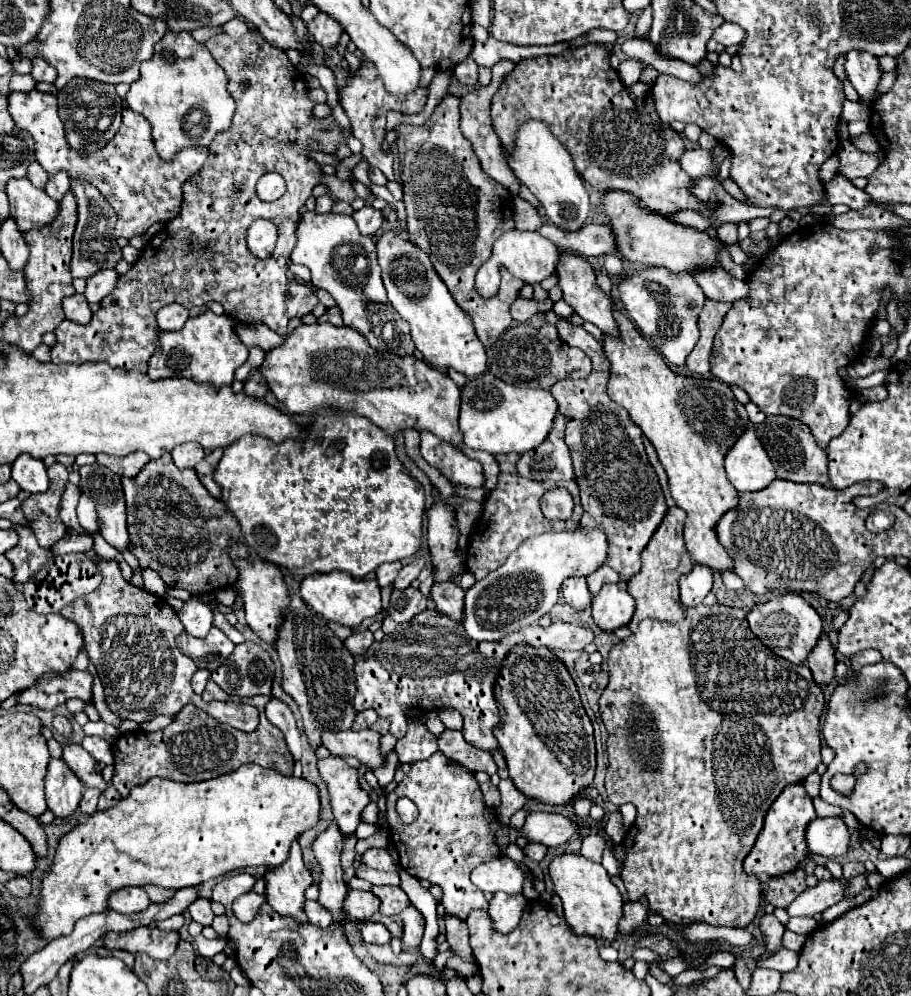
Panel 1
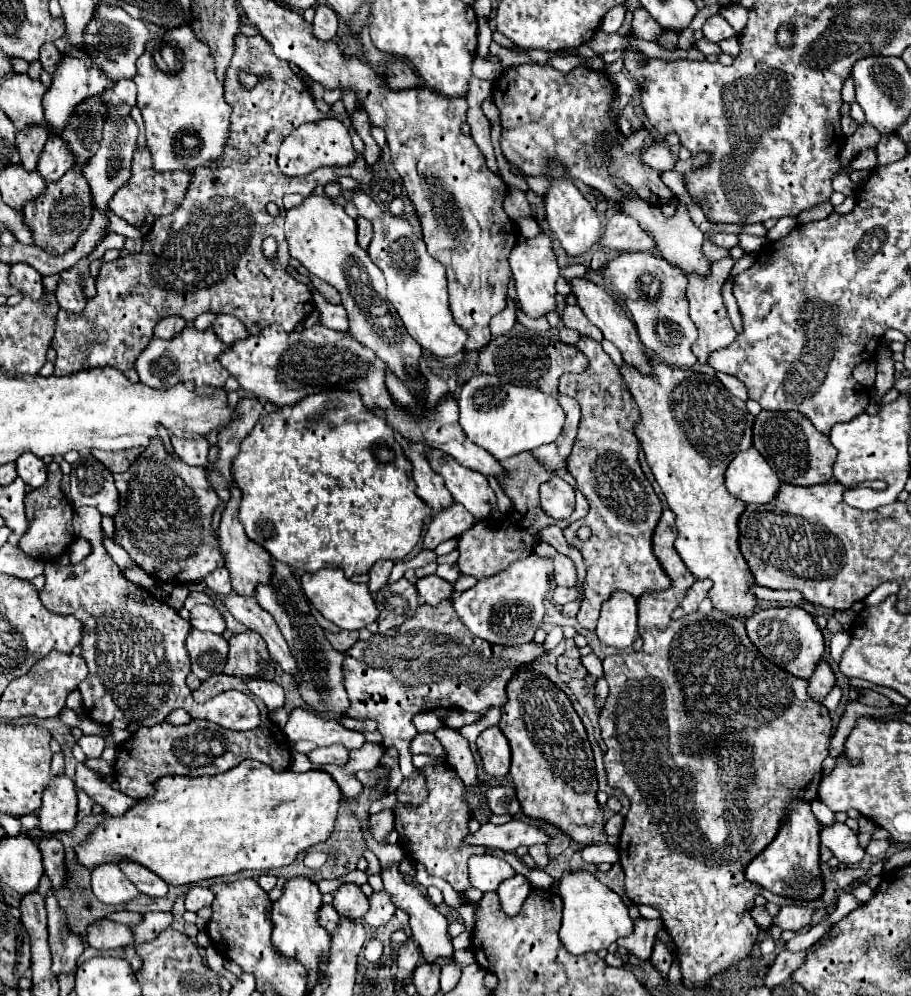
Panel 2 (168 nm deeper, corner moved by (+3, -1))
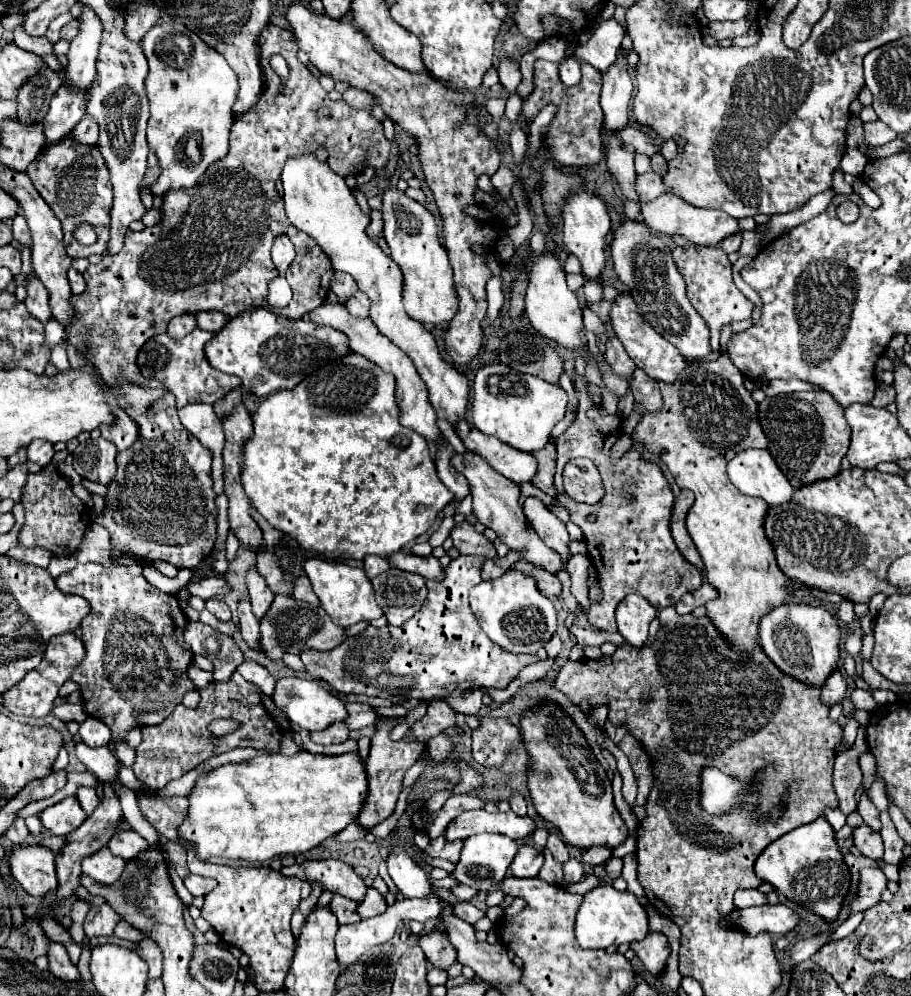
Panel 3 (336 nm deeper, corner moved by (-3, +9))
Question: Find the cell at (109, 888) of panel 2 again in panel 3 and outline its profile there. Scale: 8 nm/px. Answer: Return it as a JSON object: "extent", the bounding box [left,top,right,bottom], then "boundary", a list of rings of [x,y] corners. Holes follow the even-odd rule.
{"extent":[83,847,125,885],"boundary":[[[107,847],[97,851],[93,857],[83,859],[83,873],[105,885],[119,881],[123,867],[125,867],[125,861],[111,855],[111,851]]]}

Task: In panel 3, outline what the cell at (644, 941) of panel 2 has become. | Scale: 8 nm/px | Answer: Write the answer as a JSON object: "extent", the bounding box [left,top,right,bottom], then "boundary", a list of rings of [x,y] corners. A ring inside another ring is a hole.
{"extent":[631,931,671,975],"boundary":[[[649,931],[647,939],[641,939],[639,943],[631,943],[631,949],[637,953],[637,957],[643,961],[647,971],[651,975],[659,975],[659,971],[665,967],[665,961],[671,953],[667,937],[657,931]]]}

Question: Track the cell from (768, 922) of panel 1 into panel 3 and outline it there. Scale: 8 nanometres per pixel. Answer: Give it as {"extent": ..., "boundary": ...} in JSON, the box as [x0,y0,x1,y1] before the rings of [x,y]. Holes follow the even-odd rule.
{"extent":[735,889,767,909],"boundary":[[[739,889],[735,893],[735,907],[745,909],[745,907],[759,907],[767,905],[767,895],[757,891],[757,889]]]}

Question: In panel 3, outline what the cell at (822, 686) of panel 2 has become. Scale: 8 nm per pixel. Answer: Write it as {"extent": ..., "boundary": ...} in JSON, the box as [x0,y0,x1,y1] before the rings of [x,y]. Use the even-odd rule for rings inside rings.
{"extent":[821,671,845,707],"boundary":[[[833,671],[827,677],[827,683],[821,687],[821,701],[831,707],[833,703],[839,703],[845,697],[845,691],[845,677],[841,675],[841,671]]]}

